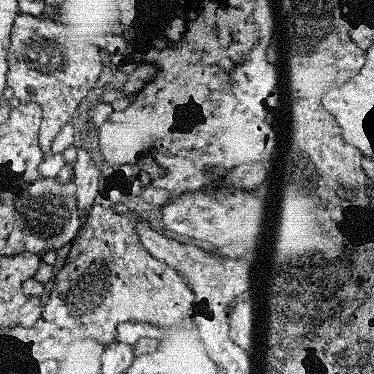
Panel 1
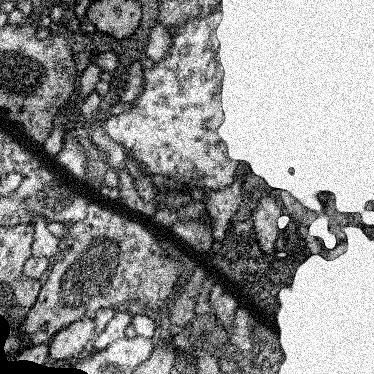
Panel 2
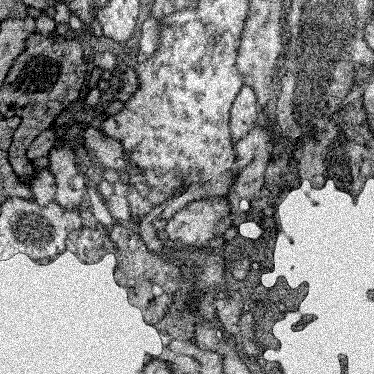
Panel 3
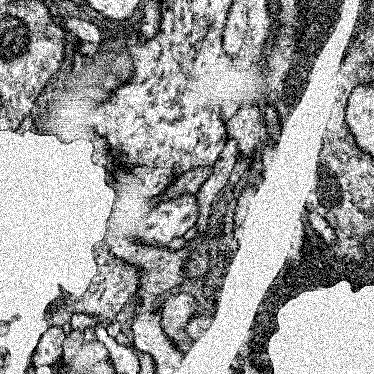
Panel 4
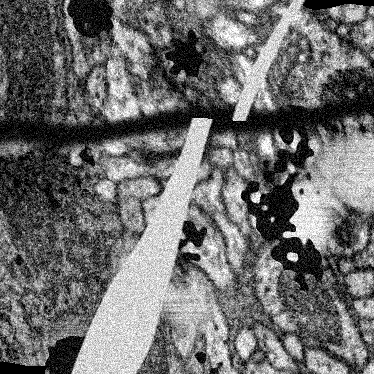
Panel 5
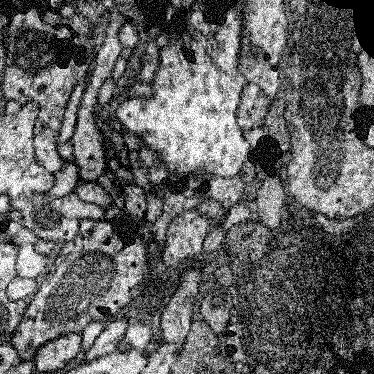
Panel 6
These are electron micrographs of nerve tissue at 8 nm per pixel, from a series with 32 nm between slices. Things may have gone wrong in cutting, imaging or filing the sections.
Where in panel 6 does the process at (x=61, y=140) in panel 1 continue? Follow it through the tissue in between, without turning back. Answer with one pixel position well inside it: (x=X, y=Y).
(x=68, y=130)

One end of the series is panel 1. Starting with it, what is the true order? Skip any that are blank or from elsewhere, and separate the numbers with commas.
1, 4, 3, 2, 6, 5

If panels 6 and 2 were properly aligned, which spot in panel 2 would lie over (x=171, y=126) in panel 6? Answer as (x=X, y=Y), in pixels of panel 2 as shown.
(x=161, y=137)

